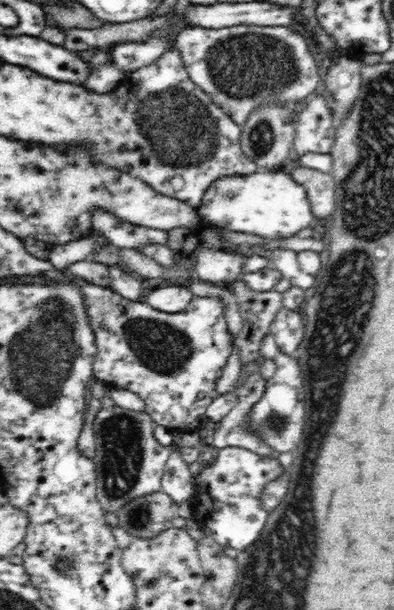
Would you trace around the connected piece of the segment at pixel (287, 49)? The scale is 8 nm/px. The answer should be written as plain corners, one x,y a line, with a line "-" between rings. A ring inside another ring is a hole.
187,26
179,29
173,35
176,48
181,54
183,65
191,80
200,86
219,105
237,125
248,119
253,109
277,103
286,105
306,100
318,93
323,80
319,76
319,68
311,50
305,43
305,38
289,27
285,26
229,26
227,28
203,28
201,26

